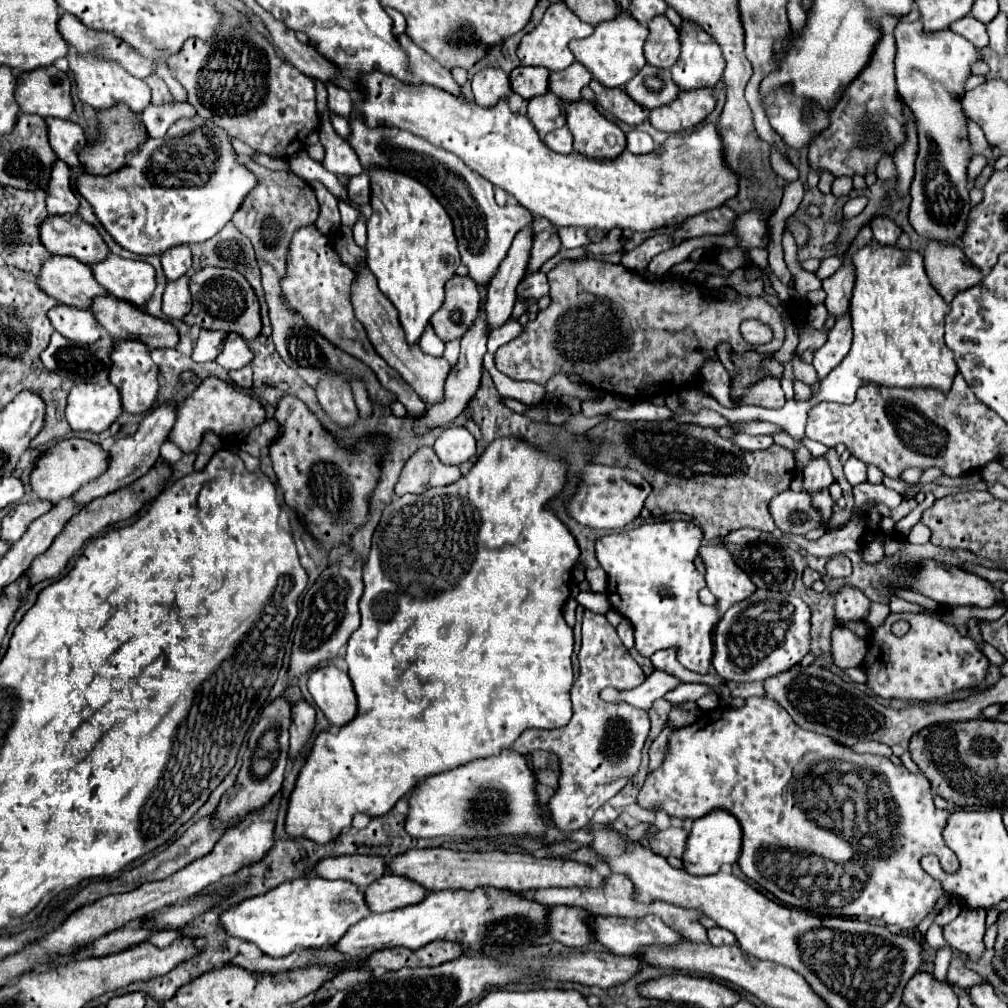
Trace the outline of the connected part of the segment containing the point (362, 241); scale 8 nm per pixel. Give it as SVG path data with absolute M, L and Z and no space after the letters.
M360 215L360 218L356 224L352 227L353 238L358 246L365 248L367 243L367 234L366 234L366 218Z

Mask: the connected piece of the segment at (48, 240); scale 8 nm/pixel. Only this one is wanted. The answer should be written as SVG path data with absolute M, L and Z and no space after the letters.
M48 216L40 226L40 240L52 254L72 256L84 264L96 264L110 254L98 230L74 216Z

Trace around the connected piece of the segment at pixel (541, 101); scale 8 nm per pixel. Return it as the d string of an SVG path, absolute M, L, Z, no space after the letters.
M552 92L536 96L528 102L528 118L538 130L538 134L546 136L548 132L566 124L564 102L558 96L552 96Z

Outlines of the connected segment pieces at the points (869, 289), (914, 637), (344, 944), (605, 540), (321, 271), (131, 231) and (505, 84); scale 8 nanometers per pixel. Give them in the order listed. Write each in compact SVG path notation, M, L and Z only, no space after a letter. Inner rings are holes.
M868 244L860 248L852 256L852 260L856 266L856 286L854 296L850 300L852 328L854 328L852 350L822 380L820 390L814 392L810 400L806 402L788 400L780 410L768 410L762 406L736 406L728 410L720 406L704 390L694 388L694 390L682 390L678 394L680 406L694 414L702 408L710 408L720 412L724 418L732 422L766 420L784 428L792 436L792 440L796 440L794 458L798 472L802 472L802 468L808 466L810 460L814 458L810 450L802 444L806 416L814 404L822 400L852 404L856 390L870 382L888 388L936 388L940 392L948 392L958 372L954 354L944 344L944 316L950 312L950 306L932 288L924 272L922 256L912 250L902 252L894 246Z
M924 610L920 614L888 614L888 618L884 620L882 626L870 630L868 636L868 652L862 660L862 670L866 674L866 686L880 698L888 698L888 700L904 700L904 702L934 702L938 698L946 698L954 692L966 690L966 688L978 688L988 674L988 658L982 654L980 644L982 640L982 632L980 632L980 622L976 618L968 620L968 636L962 636L958 632L956 626L946 624L942 620L942 610ZM898 620L908 620L910 622L910 630L904 636L894 636L892 634L892 624Z
M440 890L430 892L420 904L404 906L384 914L370 914L366 920L360 920L346 932L346 936L338 942L338 950L342 950L348 958L364 960L368 954L382 948L404 946L416 950L434 940L450 940L482 956L506 962L516 958L516 952L528 950L548 936L548 912L550 908L546 904L524 900L524 896L508 890Z
M662 520L662 522L648 522L638 526L636 530L616 532L602 536L596 540L596 556L600 566L608 574L608 598L616 612L628 618L634 626L636 648L642 656L652 656L656 650L676 646L678 660L684 668L706 674L710 660L712 660L712 628L718 622L716 608L704 606L698 600L698 590L706 586L704 574L700 574L694 566L694 560L700 556L698 550L704 542L702 530L694 522L686 520Z
M306 226L300 228L290 244L290 254L288 254L288 272L282 278L282 294L288 300L290 308L296 310L312 328L316 328L324 338L328 338L332 344L336 344L338 348L342 348L344 352L348 352L350 356L362 360L364 364L368 364L374 374L378 376L380 384L396 394L396 400L404 404L404 408L408 410L408 414L412 414L416 420L424 416L426 412L426 404L416 396L416 392L404 382L404 378L390 368L372 348L364 326L356 320L352 304L350 304L350 284L354 278L354 272L338 258L333 247L328 249L326 242L331 241L330 237L325 237L314 228L314 226Z
M202 116L180 118L162 138L148 138L138 150L128 152L126 166L112 174L82 174L78 178L80 194L90 202L104 228L122 248L140 256L162 254L178 244L206 242L232 220L252 188L256 188L256 176L238 160L228 132Z
M500 68L480 70L472 78L472 92L474 92L476 104L480 104L484 108L496 106L500 102L500 98L508 98L508 94L512 92L510 78Z

